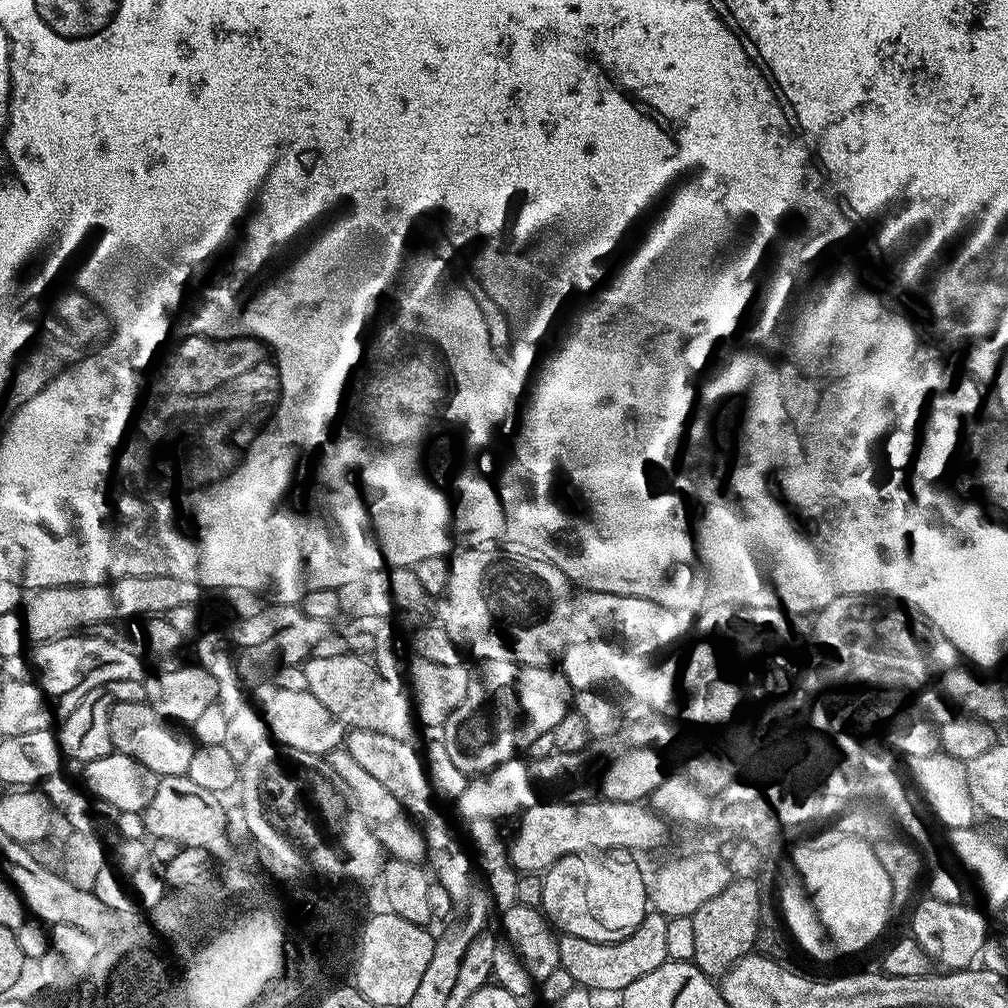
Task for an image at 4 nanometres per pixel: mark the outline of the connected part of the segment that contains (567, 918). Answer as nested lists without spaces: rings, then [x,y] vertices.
[[[581,854],[578,856],[564,856],[561,860],[556,860],[546,869],[542,876],[542,896],[540,898],[539,907],[542,909],[543,915],[546,917],[549,925],[553,929],[559,930],[566,936],[577,936],[578,938],[586,938],[593,940],[599,944],[609,943],[617,938],[623,937],[625,934],[638,927],[644,920],[646,915],[646,905],[648,904],[648,890],[646,887],[645,873],[640,873],[640,868],[631,860],[628,854]]]

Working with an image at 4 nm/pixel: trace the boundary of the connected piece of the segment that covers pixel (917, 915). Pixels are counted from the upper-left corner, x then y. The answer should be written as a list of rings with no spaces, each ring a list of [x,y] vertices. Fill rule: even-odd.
[[[927,899],[911,909],[911,912],[913,911],[911,939],[916,940],[920,949],[928,955],[929,961],[934,962],[937,969],[973,967],[979,961],[982,946],[990,935],[987,918],[978,909],[971,908],[973,905],[968,902],[948,904],[944,900]]]

